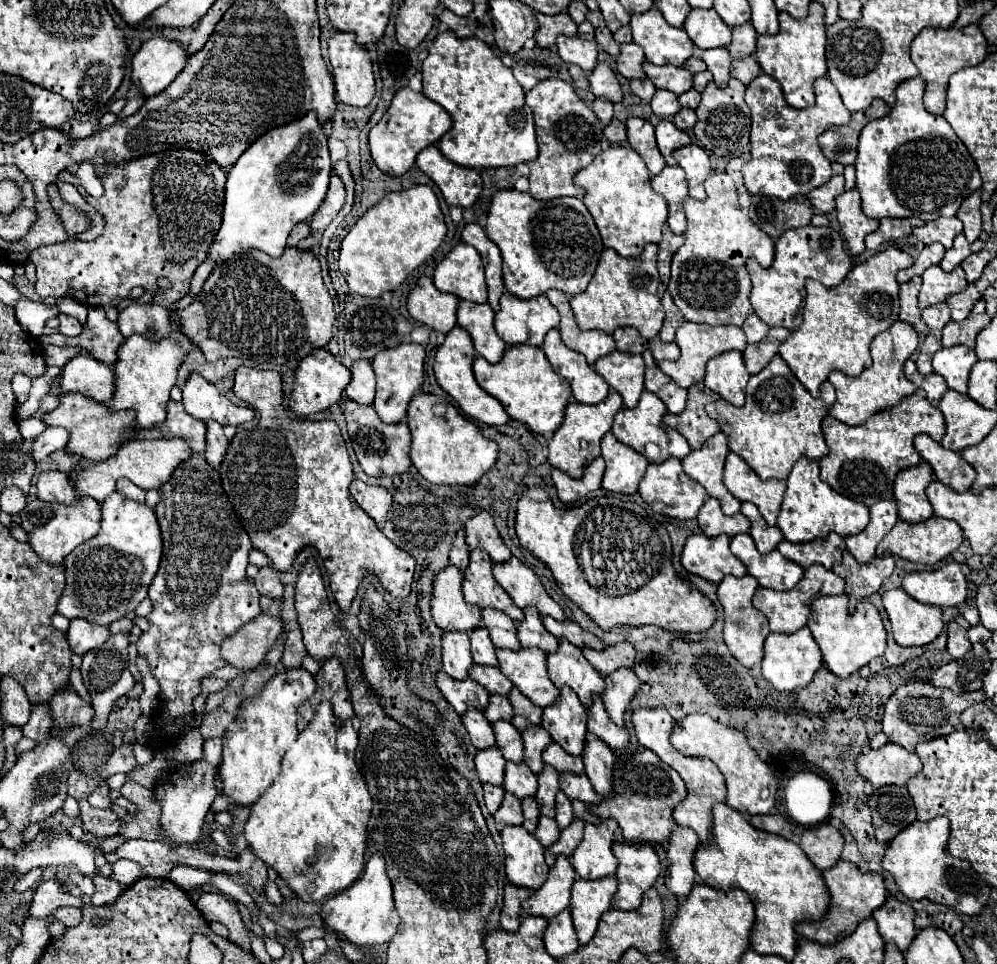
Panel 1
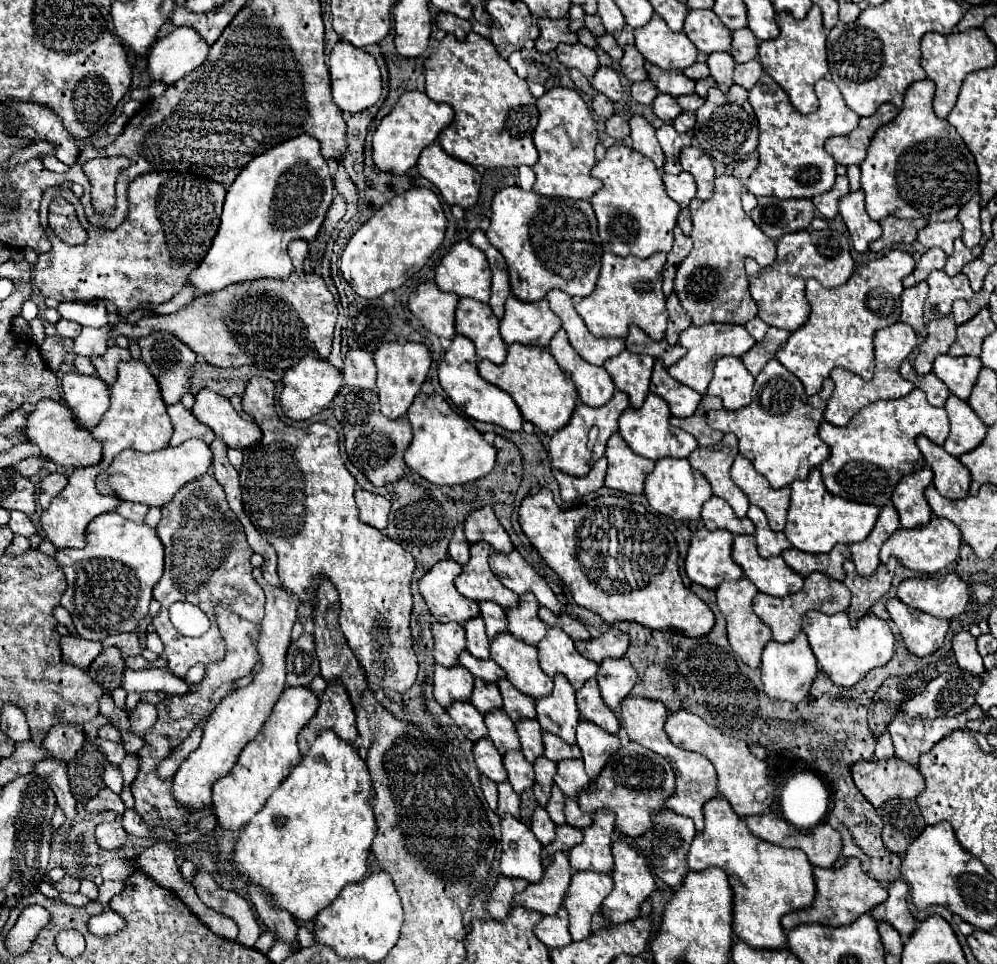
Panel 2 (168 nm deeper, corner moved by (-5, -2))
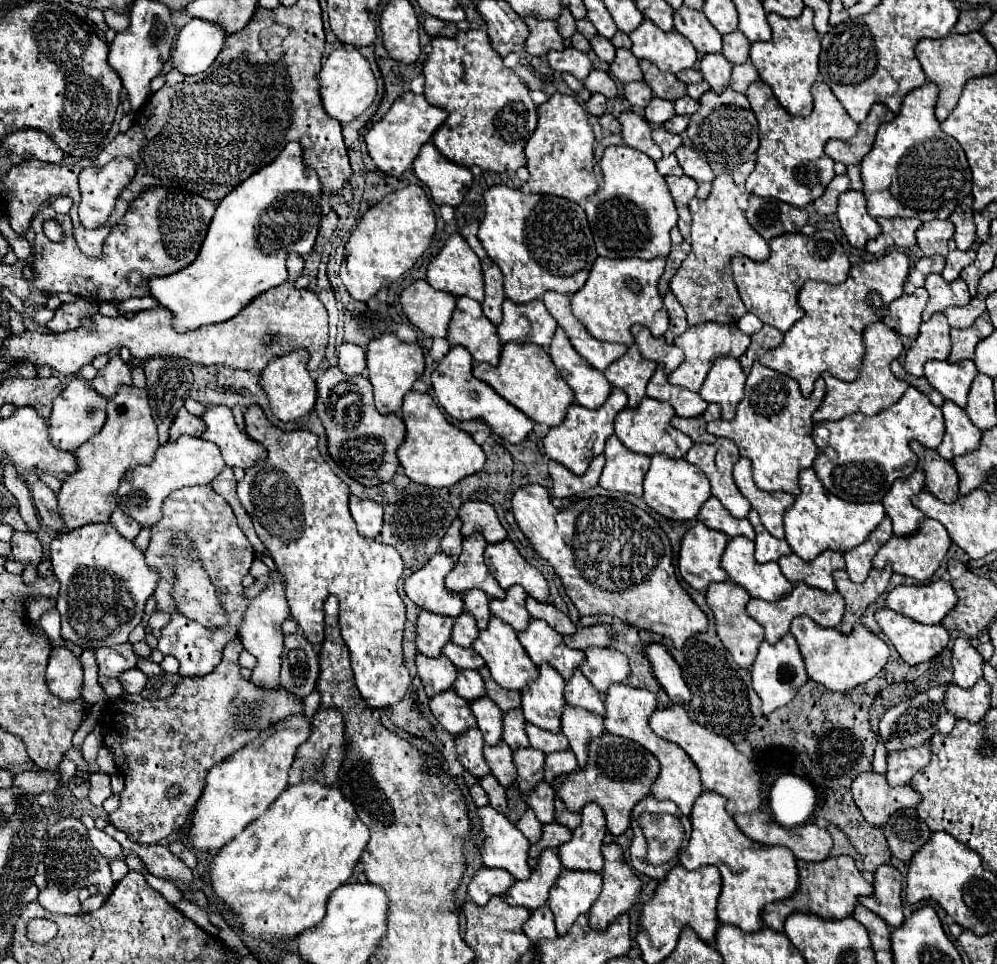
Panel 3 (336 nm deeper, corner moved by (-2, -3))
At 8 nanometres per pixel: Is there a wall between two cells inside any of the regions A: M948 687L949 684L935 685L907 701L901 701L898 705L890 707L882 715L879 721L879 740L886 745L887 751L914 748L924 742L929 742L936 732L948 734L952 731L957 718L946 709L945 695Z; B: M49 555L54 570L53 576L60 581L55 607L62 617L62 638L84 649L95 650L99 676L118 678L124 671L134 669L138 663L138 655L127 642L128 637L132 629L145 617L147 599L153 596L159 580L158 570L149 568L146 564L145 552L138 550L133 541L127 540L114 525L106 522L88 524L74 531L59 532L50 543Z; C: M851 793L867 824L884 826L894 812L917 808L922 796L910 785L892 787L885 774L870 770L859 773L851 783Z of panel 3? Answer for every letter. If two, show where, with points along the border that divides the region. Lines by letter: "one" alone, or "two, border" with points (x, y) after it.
A: one
B: two, border (127, 642), (109, 646), (105, 645), (94, 649)
C: one

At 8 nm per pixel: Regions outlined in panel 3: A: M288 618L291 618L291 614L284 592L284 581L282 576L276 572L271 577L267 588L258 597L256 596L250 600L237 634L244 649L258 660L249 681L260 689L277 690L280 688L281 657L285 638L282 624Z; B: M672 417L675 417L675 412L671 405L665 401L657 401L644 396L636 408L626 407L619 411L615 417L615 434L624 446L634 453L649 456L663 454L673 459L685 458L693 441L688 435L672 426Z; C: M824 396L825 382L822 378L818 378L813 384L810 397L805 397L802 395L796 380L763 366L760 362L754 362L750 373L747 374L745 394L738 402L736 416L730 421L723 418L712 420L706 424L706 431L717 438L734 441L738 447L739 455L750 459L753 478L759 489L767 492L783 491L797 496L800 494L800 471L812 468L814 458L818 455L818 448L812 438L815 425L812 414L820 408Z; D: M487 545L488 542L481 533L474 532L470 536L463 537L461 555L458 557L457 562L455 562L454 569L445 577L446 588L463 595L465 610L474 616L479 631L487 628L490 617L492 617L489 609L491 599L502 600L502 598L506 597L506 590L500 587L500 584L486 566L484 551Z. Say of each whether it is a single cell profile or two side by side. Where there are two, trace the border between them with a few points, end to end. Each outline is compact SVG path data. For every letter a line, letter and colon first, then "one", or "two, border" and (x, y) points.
A: one
B: one
C: one
D: two, border (462, 594), (472, 588), (478, 588), (491, 598)

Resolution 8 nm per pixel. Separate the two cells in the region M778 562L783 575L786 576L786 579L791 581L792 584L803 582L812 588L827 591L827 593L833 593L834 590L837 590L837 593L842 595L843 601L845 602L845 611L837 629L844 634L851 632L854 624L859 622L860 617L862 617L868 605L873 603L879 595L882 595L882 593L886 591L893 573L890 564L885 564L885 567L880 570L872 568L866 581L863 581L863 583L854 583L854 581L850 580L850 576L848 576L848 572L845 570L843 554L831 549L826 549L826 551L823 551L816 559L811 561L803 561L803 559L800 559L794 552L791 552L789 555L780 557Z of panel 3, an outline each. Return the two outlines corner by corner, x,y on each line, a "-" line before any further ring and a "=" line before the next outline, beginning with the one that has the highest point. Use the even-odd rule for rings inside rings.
826,549
816,559
803,561
794,552
778,559
780,570
792,584
807,583
810,587
833,593
836,590
833,573
845,569
842,553
=
885,564
885,567
880,570
872,568
863,583
851,581
845,569
833,573
837,593
842,595
845,602
844,616
837,628
841,633
849,634
868,605
886,591
892,573
890,564

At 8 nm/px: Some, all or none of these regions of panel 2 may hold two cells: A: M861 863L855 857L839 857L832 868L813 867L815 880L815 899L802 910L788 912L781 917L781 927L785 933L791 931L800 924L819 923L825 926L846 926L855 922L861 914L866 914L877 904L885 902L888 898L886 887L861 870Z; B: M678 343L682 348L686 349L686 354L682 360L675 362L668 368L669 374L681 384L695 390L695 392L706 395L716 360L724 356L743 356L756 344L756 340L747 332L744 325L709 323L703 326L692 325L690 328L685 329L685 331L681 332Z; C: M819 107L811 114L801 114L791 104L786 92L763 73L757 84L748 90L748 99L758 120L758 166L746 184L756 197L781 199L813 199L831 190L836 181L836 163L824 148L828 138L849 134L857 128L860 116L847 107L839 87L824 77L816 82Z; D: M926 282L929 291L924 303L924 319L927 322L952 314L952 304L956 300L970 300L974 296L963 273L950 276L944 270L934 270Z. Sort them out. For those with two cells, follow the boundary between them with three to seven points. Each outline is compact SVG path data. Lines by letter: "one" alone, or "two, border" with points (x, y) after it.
A: one
B: one
C: one
D: one

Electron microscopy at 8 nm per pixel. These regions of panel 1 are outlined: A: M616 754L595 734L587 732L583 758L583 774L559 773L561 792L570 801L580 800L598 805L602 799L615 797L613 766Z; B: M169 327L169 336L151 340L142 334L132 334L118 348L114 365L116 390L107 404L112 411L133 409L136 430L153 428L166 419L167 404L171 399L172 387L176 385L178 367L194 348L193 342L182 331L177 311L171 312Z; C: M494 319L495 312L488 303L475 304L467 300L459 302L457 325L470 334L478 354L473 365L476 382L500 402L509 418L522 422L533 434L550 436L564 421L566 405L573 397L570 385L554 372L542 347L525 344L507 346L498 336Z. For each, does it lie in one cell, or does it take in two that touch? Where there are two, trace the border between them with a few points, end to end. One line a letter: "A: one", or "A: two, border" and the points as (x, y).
A: two, border (584, 772), (592, 788), (603, 798)
B: one
C: two, border (508, 346), (500, 359), (495, 363), (478, 355)

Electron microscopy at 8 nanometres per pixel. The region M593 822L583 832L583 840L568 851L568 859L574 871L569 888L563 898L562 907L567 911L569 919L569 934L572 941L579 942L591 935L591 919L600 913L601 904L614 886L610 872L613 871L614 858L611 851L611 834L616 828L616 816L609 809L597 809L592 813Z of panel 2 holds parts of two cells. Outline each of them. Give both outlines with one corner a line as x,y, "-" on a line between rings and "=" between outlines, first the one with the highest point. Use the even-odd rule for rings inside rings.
609,809
592,813
593,822
583,832
583,840
568,851
573,871
592,871
610,874
614,858
611,851
611,834
616,828
616,816
=
574,871
562,903
567,911
572,941
579,942
591,935
592,916
600,913
601,904
613,886
610,874

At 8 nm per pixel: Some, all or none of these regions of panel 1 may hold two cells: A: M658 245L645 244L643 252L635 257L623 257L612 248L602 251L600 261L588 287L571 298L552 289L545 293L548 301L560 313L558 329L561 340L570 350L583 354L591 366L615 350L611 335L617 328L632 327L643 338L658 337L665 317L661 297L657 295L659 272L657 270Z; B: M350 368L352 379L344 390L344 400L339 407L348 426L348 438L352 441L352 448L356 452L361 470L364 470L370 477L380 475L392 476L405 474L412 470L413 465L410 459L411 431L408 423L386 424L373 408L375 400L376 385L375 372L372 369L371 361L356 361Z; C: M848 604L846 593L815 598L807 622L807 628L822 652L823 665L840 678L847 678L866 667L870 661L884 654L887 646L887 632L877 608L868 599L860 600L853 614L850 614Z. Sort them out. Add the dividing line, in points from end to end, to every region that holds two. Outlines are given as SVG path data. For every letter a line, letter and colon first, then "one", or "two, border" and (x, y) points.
A: two, border (570, 298), (569, 305), (575, 322), (582, 330), (601, 330), (606, 331), (610, 335)
B: two, border (344, 398), (350, 398), (363, 406), (372, 406)
C: one

